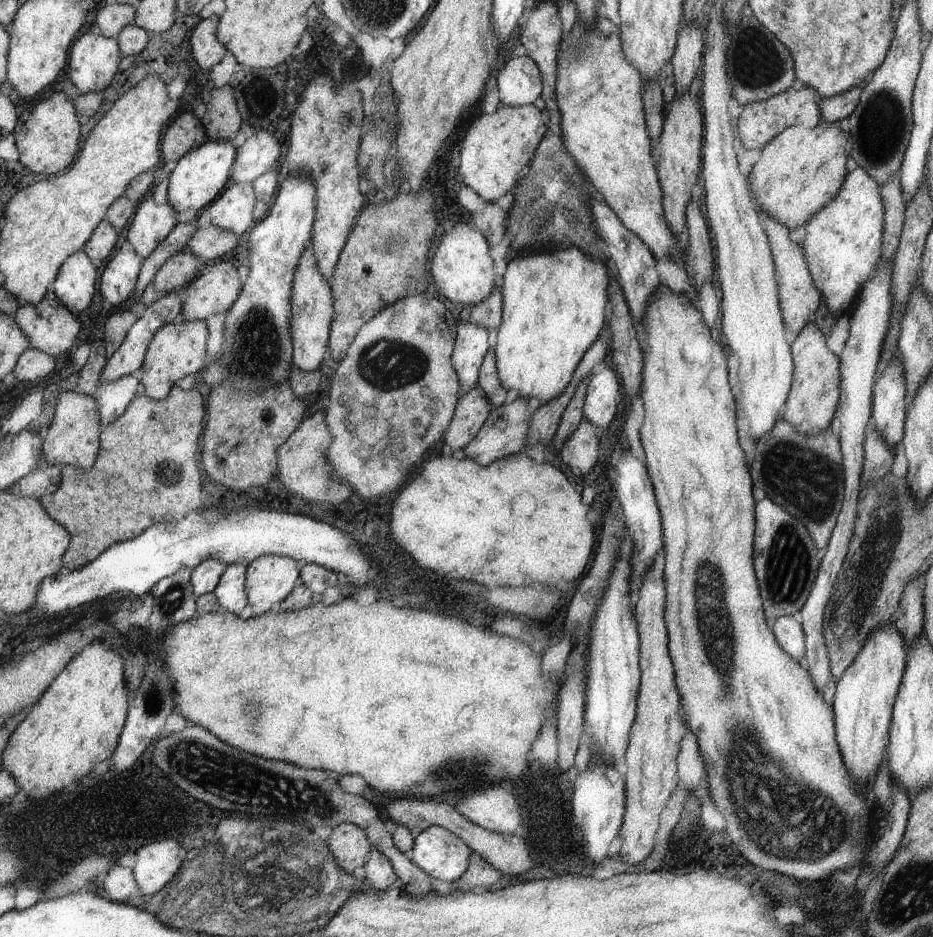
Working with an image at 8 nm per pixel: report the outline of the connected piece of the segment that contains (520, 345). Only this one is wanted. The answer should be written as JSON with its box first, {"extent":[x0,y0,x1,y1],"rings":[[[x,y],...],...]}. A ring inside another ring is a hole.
{"extent":[493,245,611,447],"rings":[[[572,245],[571,247],[560,247],[558,250],[550,250],[550,252],[538,252],[538,254],[530,254],[530,256],[520,256],[514,258],[507,264],[507,269],[504,273],[504,284],[501,288],[503,296],[503,315],[499,329],[494,335],[493,346],[495,359],[497,360],[497,369],[499,379],[508,390],[518,390],[518,397],[526,397],[528,400],[535,396],[540,396],[541,405],[537,408],[532,416],[531,426],[529,427],[529,438],[526,447],[542,443],[545,447],[550,446],[553,442],[555,432],[557,431],[561,416],[564,414],[568,403],[577,391],[578,385],[582,381],[586,381],[592,374],[595,374],[600,368],[604,367],[606,358],[609,357],[611,344],[611,332],[607,326],[609,300],[609,268],[600,260],[587,255],[580,247]]]}

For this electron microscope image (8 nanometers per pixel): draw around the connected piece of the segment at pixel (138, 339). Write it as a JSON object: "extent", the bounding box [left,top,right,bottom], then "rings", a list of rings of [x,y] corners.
{"extent":[101,292,183,384],"rings":[[[174,292],[167,293],[166,296],[160,300],[148,303],[143,314],[128,331],[122,346],[106,359],[106,364],[101,372],[101,384],[114,383],[118,379],[122,379],[123,376],[128,376],[132,374],[134,370],[138,370],[138,368],[142,367],[143,360],[146,358],[147,348],[150,346],[151,340],[156,335],[156,332],[165,324],[176,322],[176,316],[181,314],[180,310],[183,310],[183,304]]]}

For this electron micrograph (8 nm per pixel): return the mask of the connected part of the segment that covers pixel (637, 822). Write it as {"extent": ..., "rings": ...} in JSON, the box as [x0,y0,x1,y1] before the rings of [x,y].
{"extent":[617,550,686,864],"rings":[[[661,550],[643,580],[638,581],[640,586],[636,590],[633,602],[635,607],[633,613],[638,621],[639,665],[642,669],[642,678],[639,684],[635,722],[631,726],[630,740],[625,756],[627,768],[624,776],[626,804],[623,823],[617,840],[618,844],[622,844],[620,858],[628,864],[640,864],[654,848],[654,835],[656,833],[654,830],[658,830],[662,810],[666,808],[666,804],[668,804],[668,800],[670,800],[670,796],[672,796],[672,792],[676,790],[676,784],[678,784],[678,780],[676,780],[676,756],[678,756],[678,750],[680,750],[682,736],[686,734],[686,726],[684,726],[682,716],[680,716],[679,692],[676,692],[674,661],[671,656],[668,656],[670,643],[668,642],[669,636],[666,636],[667,626],[664,626],[664,619],[666,618],[664,596],[667,596],[667,592],[664,592],[665,576],[658,576],[662,570],[664,570],[664,556],[662,556]]]}

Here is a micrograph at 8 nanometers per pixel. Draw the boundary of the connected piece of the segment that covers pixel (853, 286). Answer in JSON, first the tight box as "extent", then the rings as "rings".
{"extent":[802,168,884,318],"rings":[[[852,168],[839,194],[808,221],[802,248],[812,280],[836,318],[852,316],[856,300],[881,260],[884,205],[880,184],[865,169]]]}

